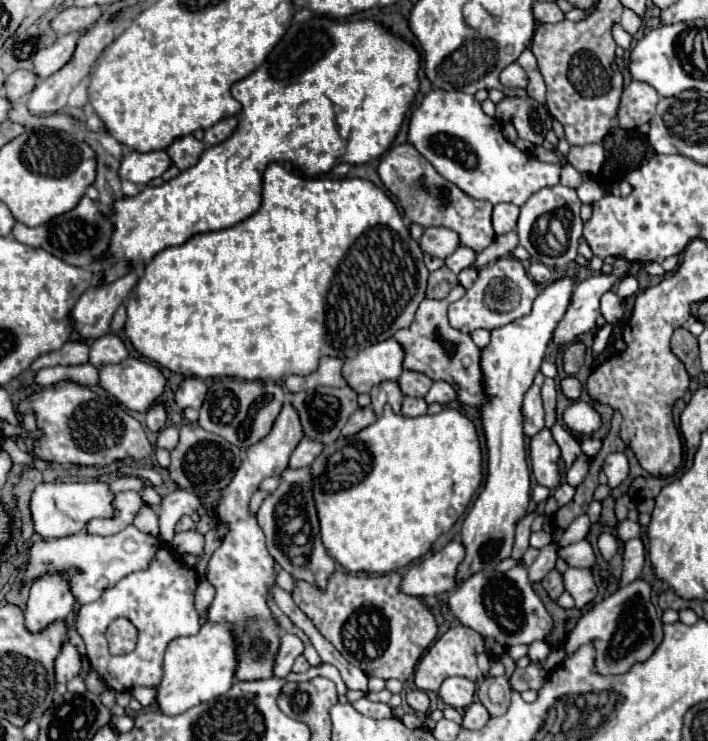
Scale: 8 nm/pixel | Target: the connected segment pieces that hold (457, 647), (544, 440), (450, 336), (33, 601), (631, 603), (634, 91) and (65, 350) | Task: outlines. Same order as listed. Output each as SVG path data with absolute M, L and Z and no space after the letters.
M454 626L450 628L446 634L442 634L434 646L422 656L418 668L416 668L416 686L420 690L438 690L440 684L450 678L450 676L464 676L472 682L476 682L480 678L480 670L478 670L478 664L476 664L476 654L484 650L484 638L466 628L466 626Z
M542 430L538 438L530 440L530 458L532 458L532 472L536 476L536 482L548 488L556 488L560 482L558 474L558 458L560 458L560 448L554 442L550 430Z
M456 286L444 300L422 300L414 322L408 328L398 330L394 340L404 348L404 370L426 374L430 380L444 380L454 386L458 400L468 406L478 406L484 400L482 394L482 372L480 372L480 350L470 336L448 324L448 306L466 294L462 286Z
M60 574L40 578L32 584L30 598L26 602L26 630L40 634L50 624L66 620L72 610L74 596L70 594L70 590L66 590L66 578L62 578Z
M634 580L628 586L622 586L612 596L604 598L592 610L588 610L568 634L566 656L574 654L582 644L592 644L596 648L594 672L602 676L626 674L634 664L646 662L664 638L662 620L656 614L656 608L650 600L650 584L644 580Z
M630 82L618 106L618 124L624 130L634 130L654 116L658 104L658 92L644 82Z
M76 340L76 342L66 342L60 350L38 356L30 364L30 372L38 372L40 368L46 368L46 366L58 366L58 364L76 366L76 364L86 364L86 362L88 362L88 346L86 342Z

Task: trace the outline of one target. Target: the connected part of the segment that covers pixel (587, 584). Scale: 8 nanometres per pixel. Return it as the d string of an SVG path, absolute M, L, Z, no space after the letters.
M568 568L564 572L564 588L576 600L578 610L584 608L588 602L592 602L598 594L598 588L594 584L590 570L582 570L582 568Z

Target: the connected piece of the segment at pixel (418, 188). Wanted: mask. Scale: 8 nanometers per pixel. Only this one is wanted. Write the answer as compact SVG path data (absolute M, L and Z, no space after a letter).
M408 142L390 148L380 158L378 176L380 176L382 184L388 188L388 192L398 200L398 204L404 210L404 216L410 222L420 224L422 228L430 228L430 226L450 228L458 234L460 246L468 246L474 252L482 252L484 248L488 248L492 244L492 240L496 236L492 230L492 222L490 222L492 204L464 194L456 184L442 178L434 170L434 166L430 162L426 162L426 158L422 158L414 150L414 146L410 146Z

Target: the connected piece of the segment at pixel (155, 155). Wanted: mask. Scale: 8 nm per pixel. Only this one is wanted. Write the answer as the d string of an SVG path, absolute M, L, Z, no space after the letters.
M152 150L152 152L130 152L118 168L120 180L128 180L134 184L148 184L152 178L158 178L164 174L164 170L170 166L170 158L166 150Z

